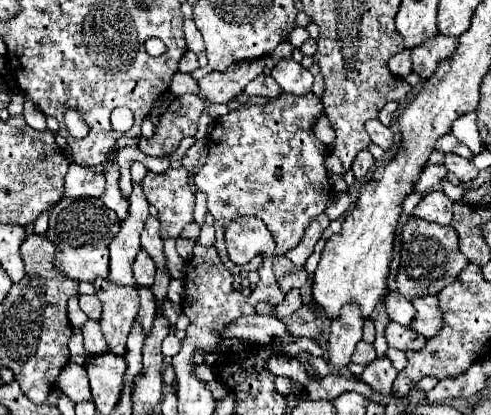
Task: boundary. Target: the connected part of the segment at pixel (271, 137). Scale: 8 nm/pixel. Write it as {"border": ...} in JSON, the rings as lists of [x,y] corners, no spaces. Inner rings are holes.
{"border":[[[281,92],[263,106],[241,102],[239,108],[215,120],[209,136],[209,156],[195,174],[195,184],[207,194],[207,208],[215,216],[215,248],[231,274],[257,270],[263,262],[263,254],[243,266],[231,262],[223,234],[235,218],[257,216],[263,220],[277,244],[277,254],[285,254],[301,242],[309,222],[325,212],[331,194],[325,168],[329,146],[313,132],[321,114],[325,114],[325,108],[317,94],[293,96]]]}

